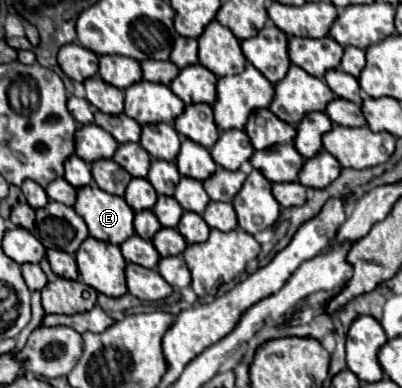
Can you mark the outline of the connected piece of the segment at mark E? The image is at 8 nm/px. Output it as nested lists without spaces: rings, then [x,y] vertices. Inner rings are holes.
[[[96,183],[86,185],[86,187],[80,187],[80,189],[76,191],[74,209],[76,209],[76,213],[86,221],[88,231],[90,231],[90,235],[92,235],[94,239],[120,245],[120,243],[124,243],[128,237],[134,235],[134,225],[132,225],[132,221],[134,221],[134,211],[128,207],[128,203],[126,203],[122,197],[104,193]]]

